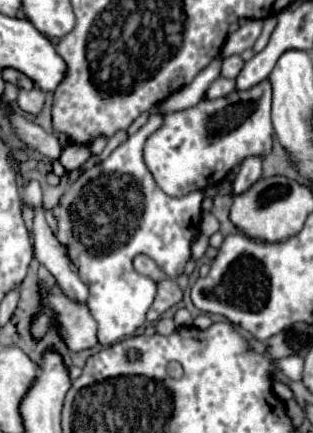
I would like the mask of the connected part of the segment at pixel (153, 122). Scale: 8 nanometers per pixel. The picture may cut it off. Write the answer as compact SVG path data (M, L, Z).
M215 57L215 61L211 61L191 85L165 99L159 115L151 115L129 141L119 145L107 159L87 169L53 209L59 225L57 239L79 269L81 281L89 285L91 293L87 305L99 325L101 345L121 341L125 335L139 329L155 301L157 283L135 271L133 259L137 255L151 257L169 279L177 279L183 273L185 263L191 259L191 243L199 235L205 193L193 191L181 199L165 195L143 163L143 143L161 127L165 113L193 107L205 97L211 81L221 77L221 61L223 57Z

